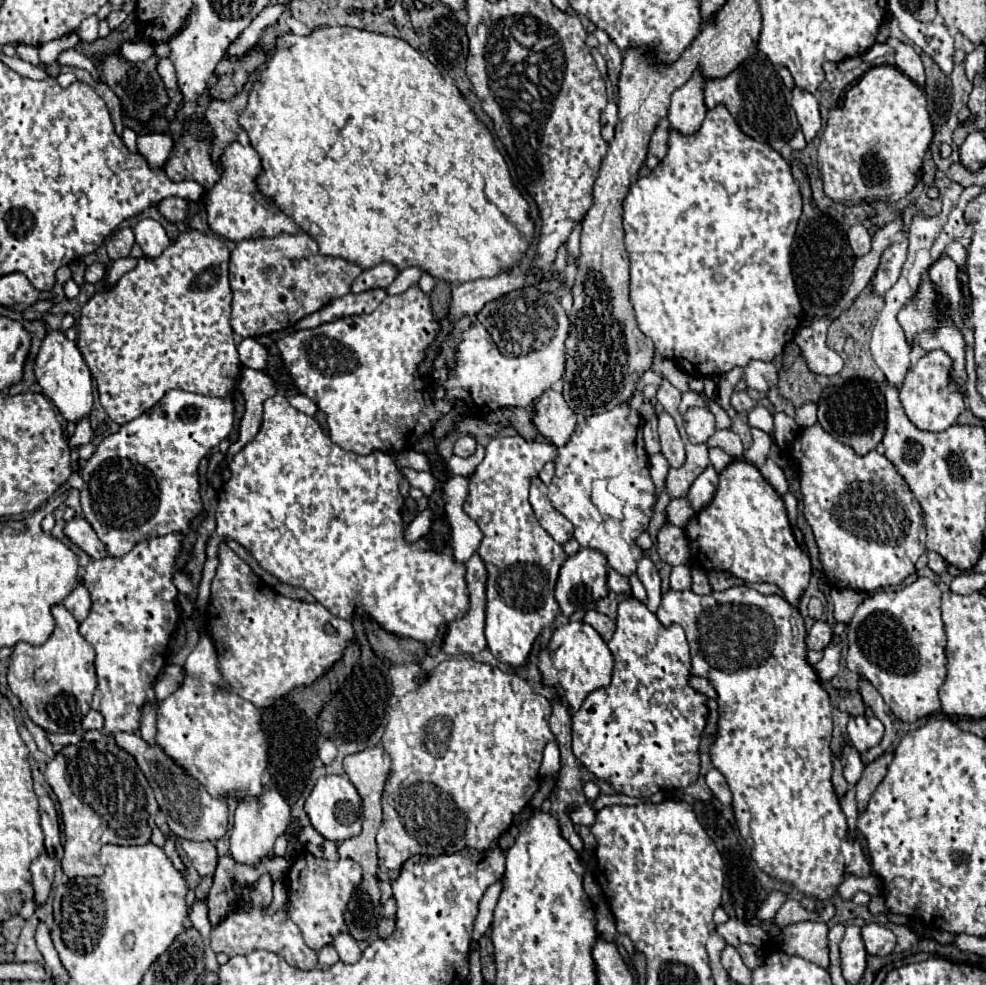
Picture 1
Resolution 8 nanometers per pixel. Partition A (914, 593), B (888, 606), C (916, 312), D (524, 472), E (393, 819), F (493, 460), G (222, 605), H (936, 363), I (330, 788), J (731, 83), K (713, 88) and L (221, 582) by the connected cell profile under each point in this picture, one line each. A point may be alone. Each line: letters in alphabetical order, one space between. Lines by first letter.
A B
C
D F
E
G L
H
I
J K

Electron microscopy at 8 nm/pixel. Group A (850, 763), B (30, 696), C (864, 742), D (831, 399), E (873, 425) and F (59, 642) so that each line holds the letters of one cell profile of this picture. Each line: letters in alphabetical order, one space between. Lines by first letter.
A
B F
C
D E

